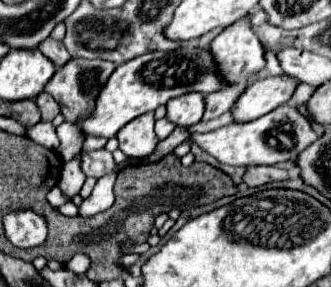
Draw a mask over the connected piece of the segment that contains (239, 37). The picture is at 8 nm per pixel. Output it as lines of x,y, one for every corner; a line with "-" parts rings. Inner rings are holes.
242,18
238,24
232,24
222,34
218,34
210,44
210,54
216,62
216,68
218,68
216,72
222,80
222,88
204,96
204,102
206,102
204,120
212,120
212,118
218,118
220,114
228,112
236,104
236,100
242,96
242,92
248,88
248,82
266,68
264,46
260,44
258,36
252,32
248,18

